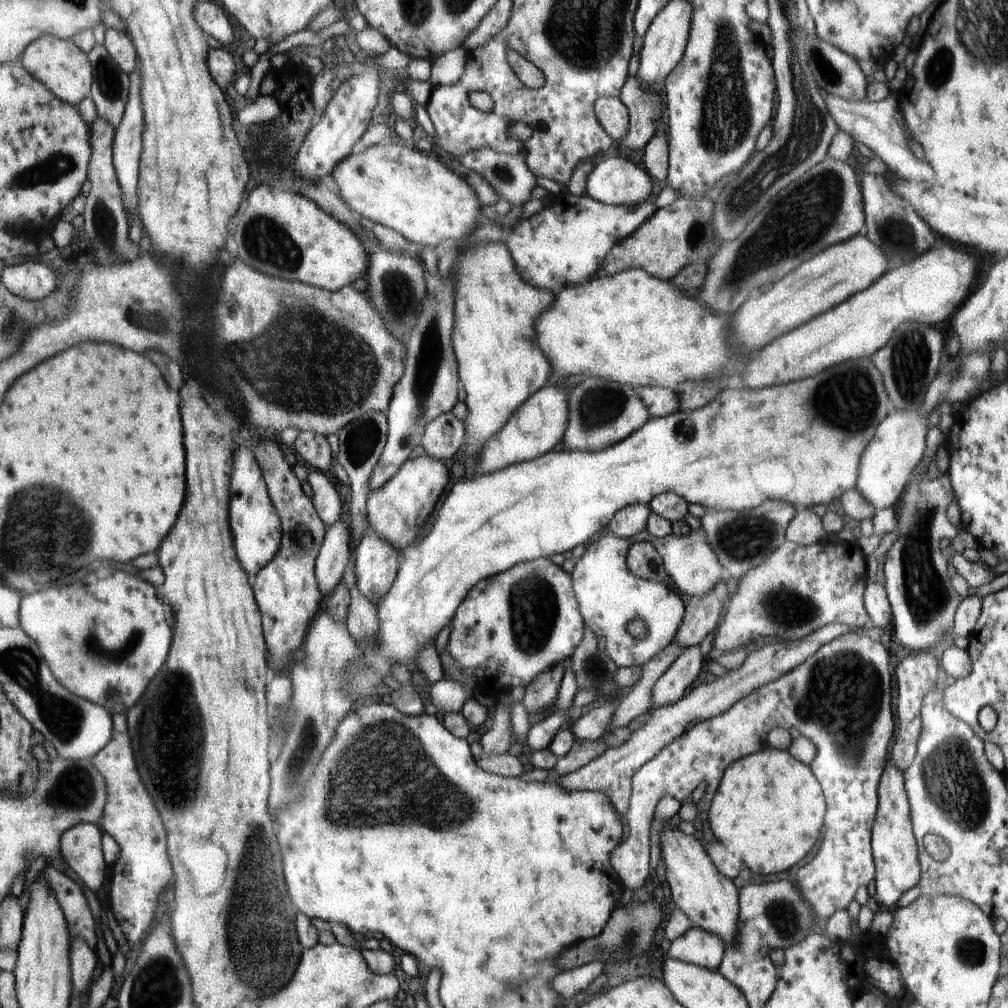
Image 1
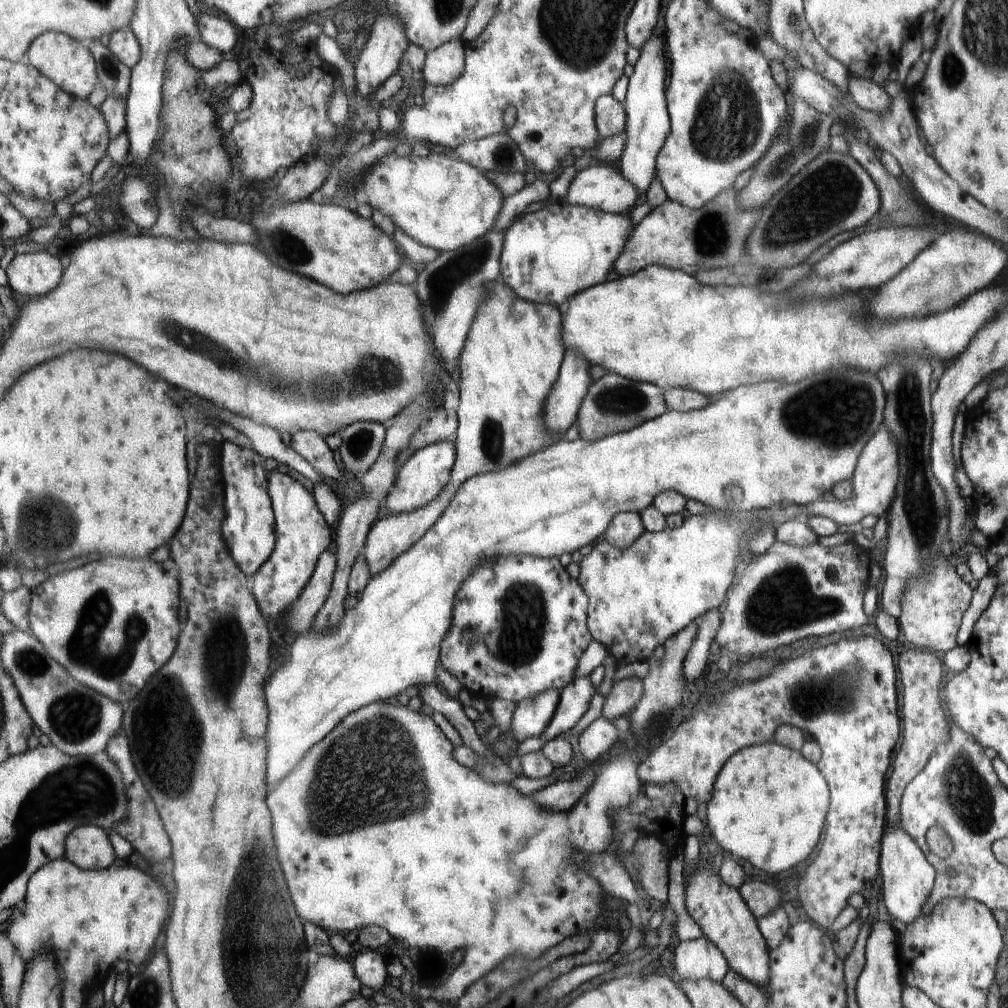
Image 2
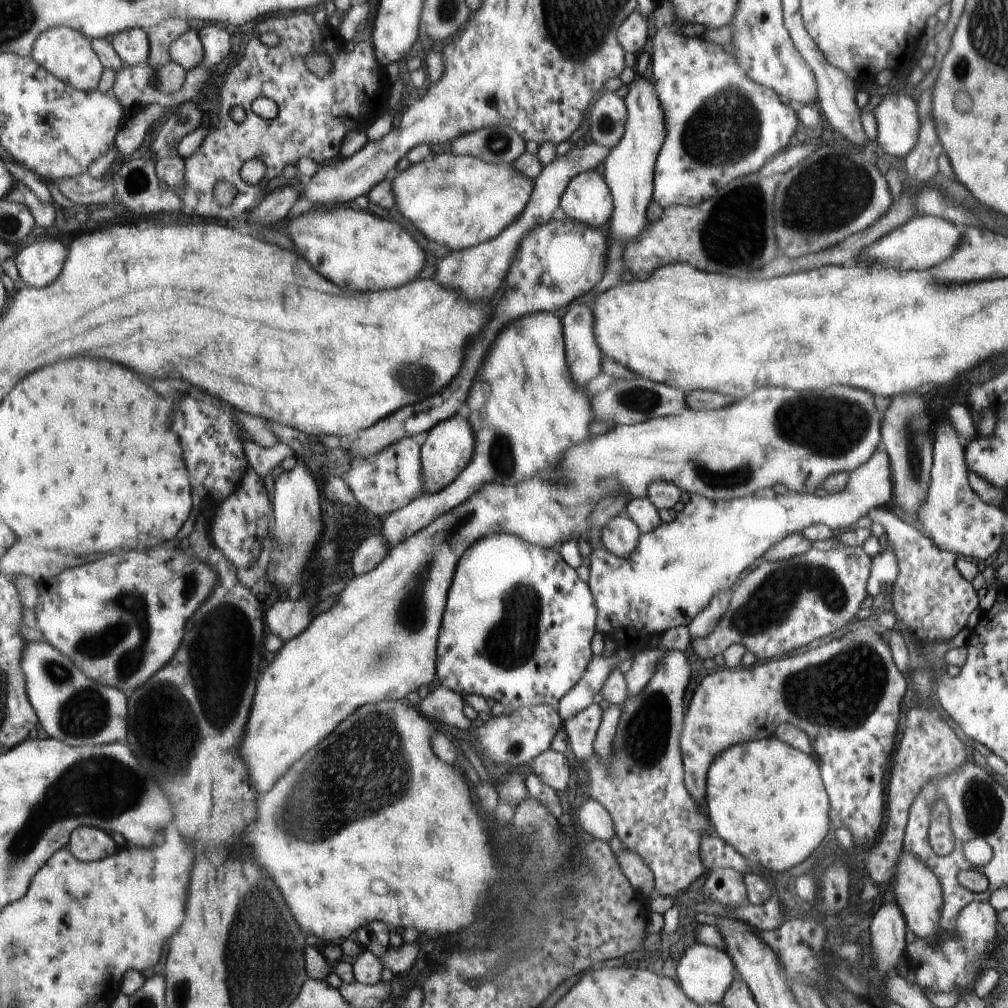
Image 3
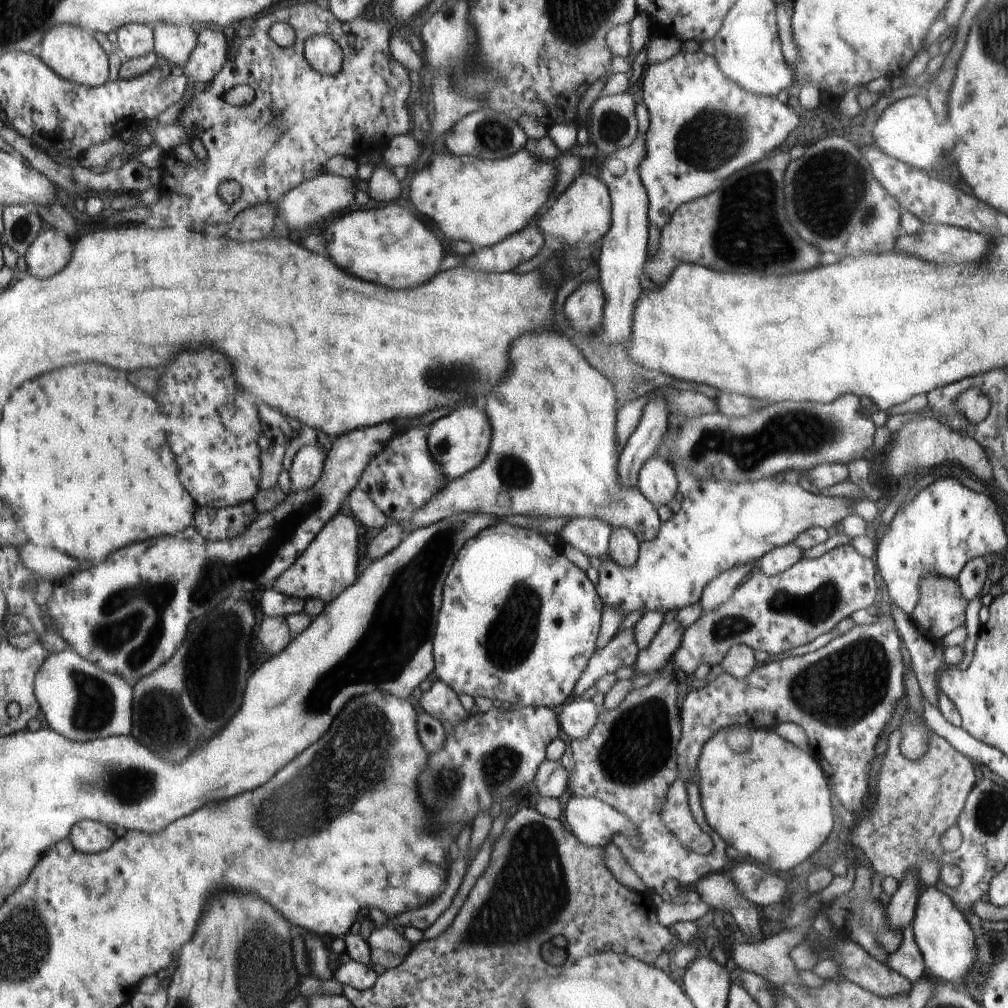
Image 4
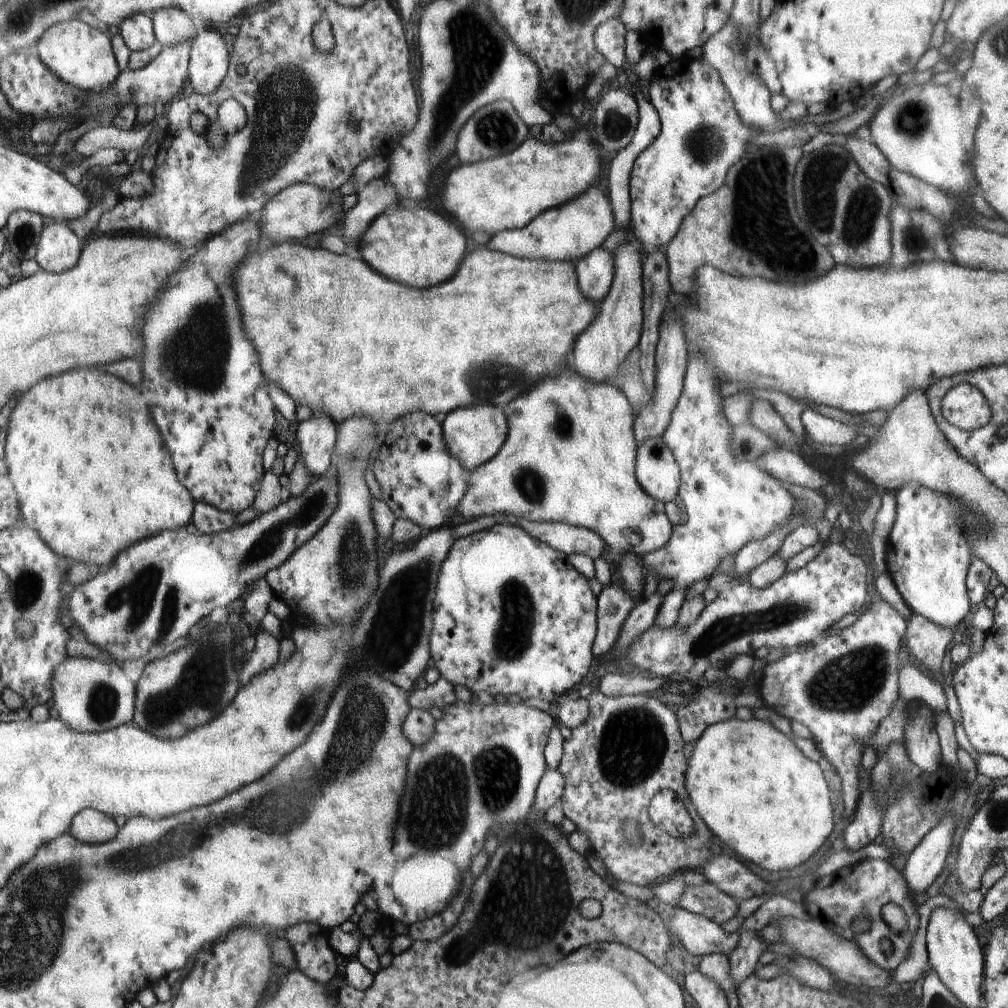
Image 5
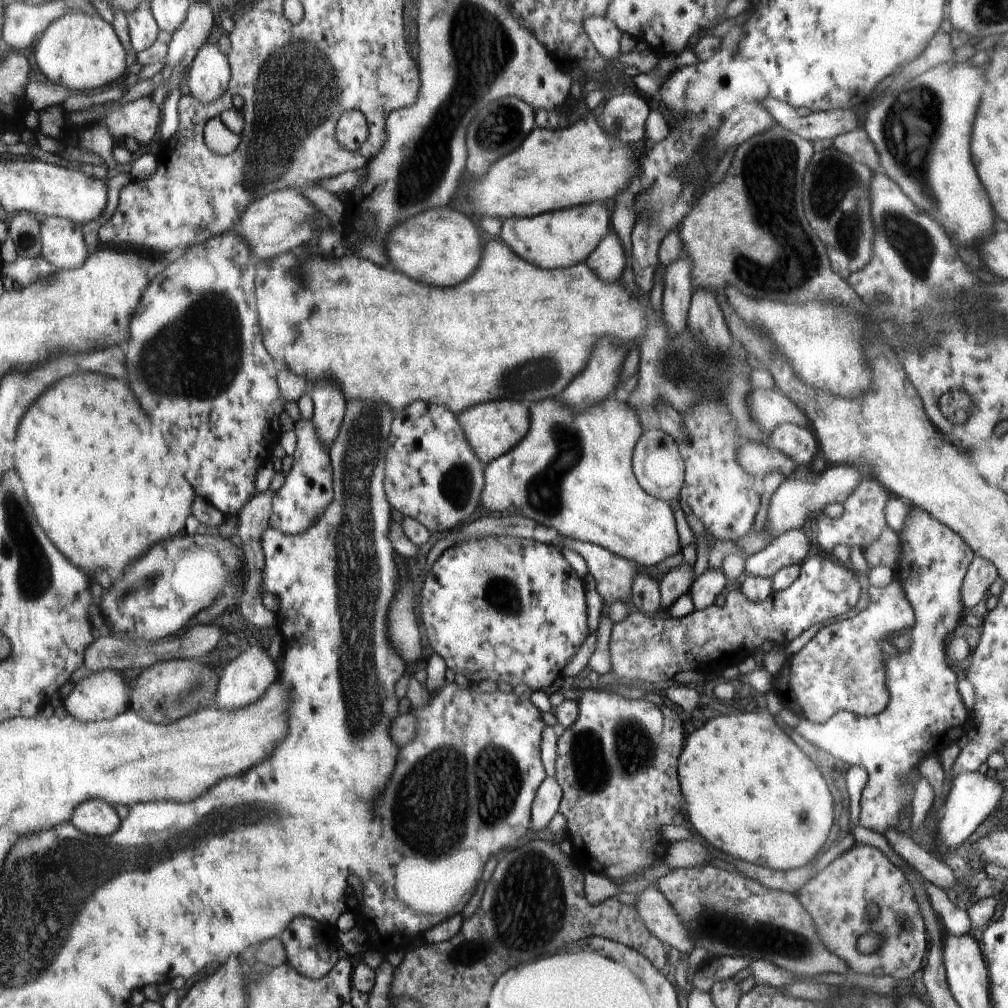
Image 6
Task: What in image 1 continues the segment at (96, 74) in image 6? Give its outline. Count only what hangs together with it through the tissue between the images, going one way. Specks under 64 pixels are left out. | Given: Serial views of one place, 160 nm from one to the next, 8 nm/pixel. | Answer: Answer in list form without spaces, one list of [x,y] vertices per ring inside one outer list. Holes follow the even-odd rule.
[[[42,35],[31,43],[22,54],[22,65],[36,76],[44,86],[65,103],[76,106],[88,97],[92,86],[92,65],[90,58],[72,42],[54,35]]]

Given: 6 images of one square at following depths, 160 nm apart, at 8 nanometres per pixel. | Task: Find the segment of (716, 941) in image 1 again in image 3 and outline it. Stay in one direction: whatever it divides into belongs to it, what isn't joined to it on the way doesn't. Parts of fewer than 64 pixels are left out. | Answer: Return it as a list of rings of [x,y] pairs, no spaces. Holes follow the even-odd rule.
[[[704,943],[689,946],[679,958],[676,970],[684,994],[698,1006],[702,1003],[707,1005],[720,1003],[737,975],[732,959],[726,951]]]

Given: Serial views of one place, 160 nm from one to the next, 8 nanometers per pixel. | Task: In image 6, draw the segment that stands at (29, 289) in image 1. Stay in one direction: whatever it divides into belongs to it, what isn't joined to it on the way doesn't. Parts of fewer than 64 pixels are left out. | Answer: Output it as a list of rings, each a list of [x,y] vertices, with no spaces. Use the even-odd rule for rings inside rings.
[[[46,217],[40,224],[41,256],[57,269],[77,269],[88,260],[87,242],[78,223],[64,217]]]

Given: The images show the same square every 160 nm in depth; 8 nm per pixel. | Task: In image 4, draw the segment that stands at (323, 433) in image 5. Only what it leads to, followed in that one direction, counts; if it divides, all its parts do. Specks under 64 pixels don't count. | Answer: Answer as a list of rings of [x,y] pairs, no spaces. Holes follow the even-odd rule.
[[[319,442],[299,448],[289,470],[291,493],[301,493],[319,482],[326,454]]]

